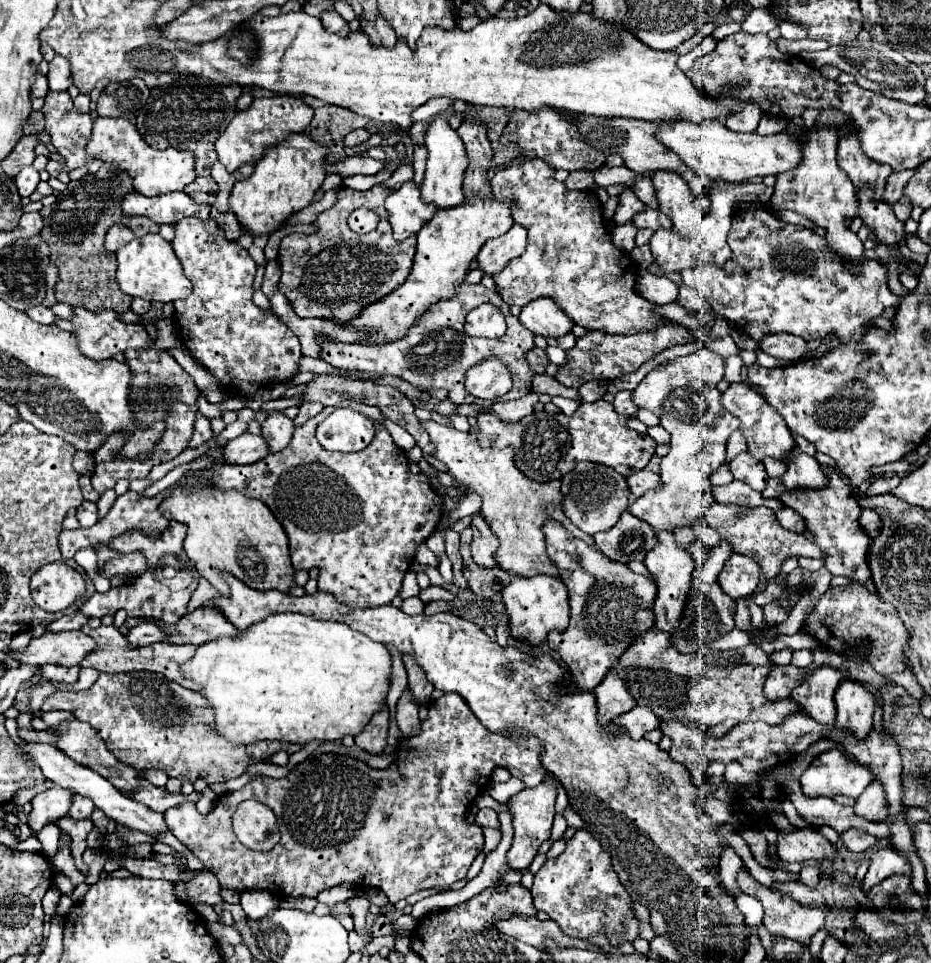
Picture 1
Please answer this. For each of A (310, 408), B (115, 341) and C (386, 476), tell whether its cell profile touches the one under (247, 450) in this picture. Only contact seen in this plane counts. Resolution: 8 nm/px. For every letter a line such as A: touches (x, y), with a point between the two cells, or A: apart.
A: apart
B: apart
C: touches (247, 463)

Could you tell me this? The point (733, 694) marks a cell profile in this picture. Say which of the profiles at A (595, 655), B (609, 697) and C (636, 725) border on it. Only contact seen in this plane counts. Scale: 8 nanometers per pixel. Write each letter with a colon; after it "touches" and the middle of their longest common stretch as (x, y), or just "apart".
A: touches (630, 645)
B: touches (627, 683)
C: touches (651, 710)

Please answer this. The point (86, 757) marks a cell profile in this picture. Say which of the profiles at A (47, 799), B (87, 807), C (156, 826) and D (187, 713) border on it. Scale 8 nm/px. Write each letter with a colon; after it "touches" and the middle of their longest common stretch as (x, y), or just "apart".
A: apart
B: apart
C: touches (89, 767)
D: touches (106, 745)

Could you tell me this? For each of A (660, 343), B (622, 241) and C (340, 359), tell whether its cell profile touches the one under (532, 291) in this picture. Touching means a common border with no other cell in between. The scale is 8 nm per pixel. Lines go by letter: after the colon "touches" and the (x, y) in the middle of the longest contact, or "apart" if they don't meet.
A: touches (626, 334)
B: touches (615, 245)
C: touches (501, 298)

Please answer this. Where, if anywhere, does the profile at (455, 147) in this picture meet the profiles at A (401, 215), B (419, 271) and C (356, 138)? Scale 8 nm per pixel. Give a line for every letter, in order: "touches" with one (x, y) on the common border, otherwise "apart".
A: touches (426, 200)
B: touches (453, 206)
C: apart

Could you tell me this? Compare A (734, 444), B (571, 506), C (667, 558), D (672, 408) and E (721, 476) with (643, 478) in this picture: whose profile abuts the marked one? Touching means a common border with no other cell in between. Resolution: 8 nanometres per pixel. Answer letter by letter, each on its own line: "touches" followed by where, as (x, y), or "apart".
A: apart
B: touches (628, 488)
C: apart
D: touches (652, 489)
E: apart

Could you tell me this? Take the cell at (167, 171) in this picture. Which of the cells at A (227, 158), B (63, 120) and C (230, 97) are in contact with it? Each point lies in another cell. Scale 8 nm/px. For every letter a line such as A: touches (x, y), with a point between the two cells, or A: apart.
A: apart
B: touches (89, 138)
C: touches (169, 147)

